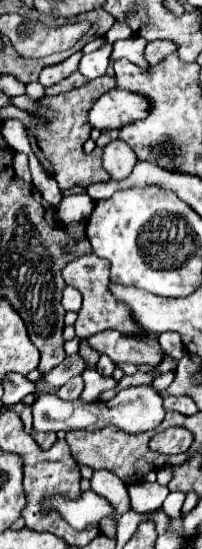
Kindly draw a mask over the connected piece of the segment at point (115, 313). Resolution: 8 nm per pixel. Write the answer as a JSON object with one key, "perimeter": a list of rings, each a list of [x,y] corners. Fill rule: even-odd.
{"perimeter":[[[95,254],[79,256],[65,266],[65,270],[63,270],[65,282],[83,294],[83,306],[81,306],[79,318],[75,322],[75,334],[83,340],[87,340],[89,336],[103,332],[103,330],[117,330],[125,336],[147,336],[147,332],[141,326],[135,326],[135,320],[131,320],[131,310],[127,310],[127,306],[123,306],[123,302],[113,298],[113,294],[109,290],[109,284],[111,284],[109,268],[111,268],[109,262]]]}

